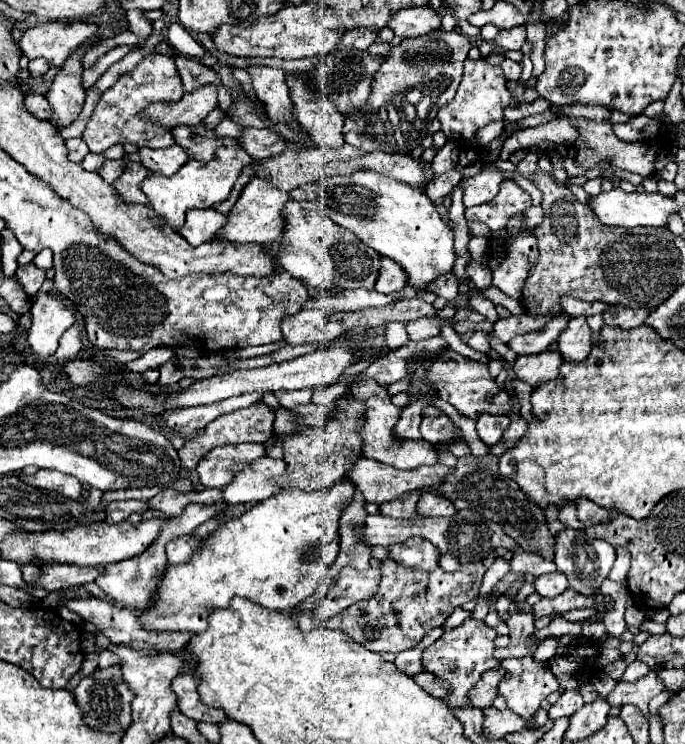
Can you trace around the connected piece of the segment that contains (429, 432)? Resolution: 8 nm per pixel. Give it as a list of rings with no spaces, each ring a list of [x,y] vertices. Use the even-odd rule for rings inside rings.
[[[430,405],[422,411],[422,437],[434,445],[450,445],[452,441],[462,441],[460,427],[438,407]]]

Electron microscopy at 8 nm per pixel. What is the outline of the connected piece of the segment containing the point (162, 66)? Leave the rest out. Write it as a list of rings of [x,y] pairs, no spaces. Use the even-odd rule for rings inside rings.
[[[156,53],[146,55],[130,73],[120,75],[120,79],[100,95],[96,109],[88,119],[82,139],[86,141],[92,153],[104,153],[108,147],[124,143],[134,143],[136,147],[150,147],[150,149],[170,147],[176,143],[172,137],[172,127],[160,125],[156,121],[144,121],[140,113],[156,101],[176,103],[180,101],[182,95],[184,95],[182,81],[174,65],[174,57],[164,57]]]

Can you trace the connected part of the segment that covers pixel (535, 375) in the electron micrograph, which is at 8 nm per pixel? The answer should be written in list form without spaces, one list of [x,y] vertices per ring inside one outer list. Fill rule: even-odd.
[[[542,351],[536,355],[516,357],[512,369],[520,381],[524,381],[532,387],[538,387],[540,383],[556,379],[556,373],[560,373],[562,363],[564,363],[564,359],[558,351]]]

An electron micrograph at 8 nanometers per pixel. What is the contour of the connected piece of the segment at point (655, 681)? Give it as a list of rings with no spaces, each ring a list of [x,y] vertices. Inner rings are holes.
[[[654,669],[654,671],[648,671],[644,677],[636,679],[634,683],[618,683],[614,687],[614,691],[606,699],[608,699],[608,703],[612,707],[626,705],[626,703],[636,705],[636,707],[640,707],[644,711],[645,718],[649,720],[648,703],[650,703],[650,699],[654,695],[658,695],[664,689],[666,689],[666,685],[660,679],[660,671]]]

